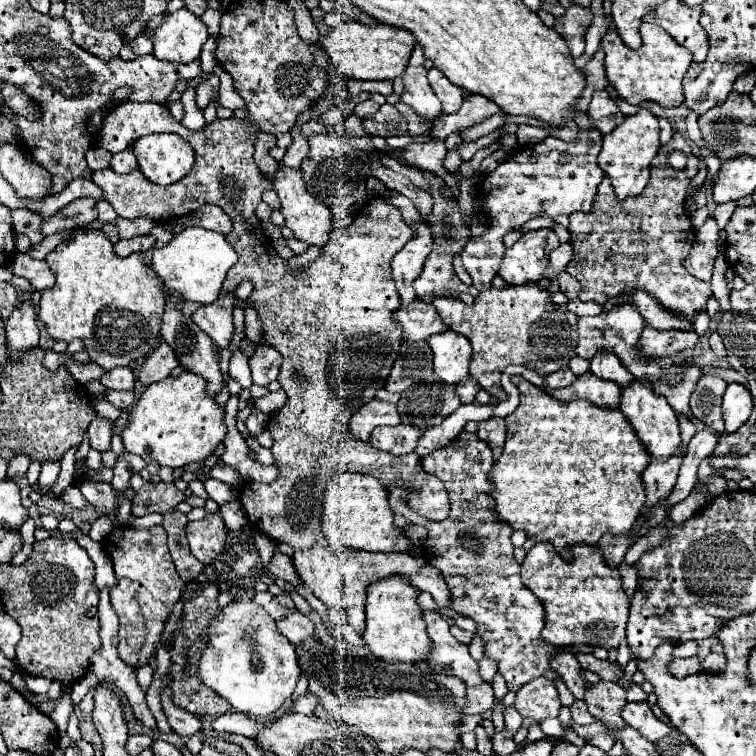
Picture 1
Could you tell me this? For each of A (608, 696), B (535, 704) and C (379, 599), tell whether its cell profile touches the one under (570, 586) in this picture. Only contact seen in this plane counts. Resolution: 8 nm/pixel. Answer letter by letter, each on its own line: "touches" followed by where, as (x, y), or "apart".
A: apart
B: apart
C: apart

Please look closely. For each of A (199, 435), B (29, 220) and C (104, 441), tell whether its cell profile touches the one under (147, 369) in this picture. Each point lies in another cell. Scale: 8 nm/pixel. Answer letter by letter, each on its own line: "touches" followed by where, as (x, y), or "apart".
A: touches (158, 381)
B: apart
C: apart

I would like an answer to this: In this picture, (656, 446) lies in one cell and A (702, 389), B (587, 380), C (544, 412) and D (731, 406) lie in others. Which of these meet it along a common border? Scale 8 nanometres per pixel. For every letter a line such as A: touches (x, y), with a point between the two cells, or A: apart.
A: apart
B: touches (620, 399)
C: touches (634, 433)
D: apart

